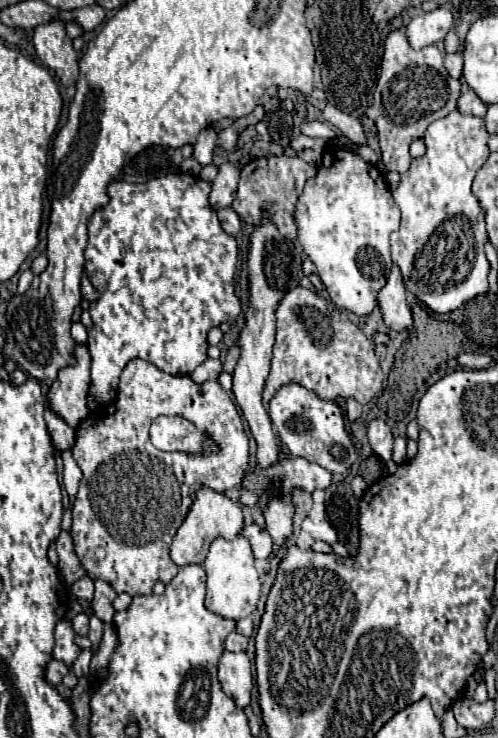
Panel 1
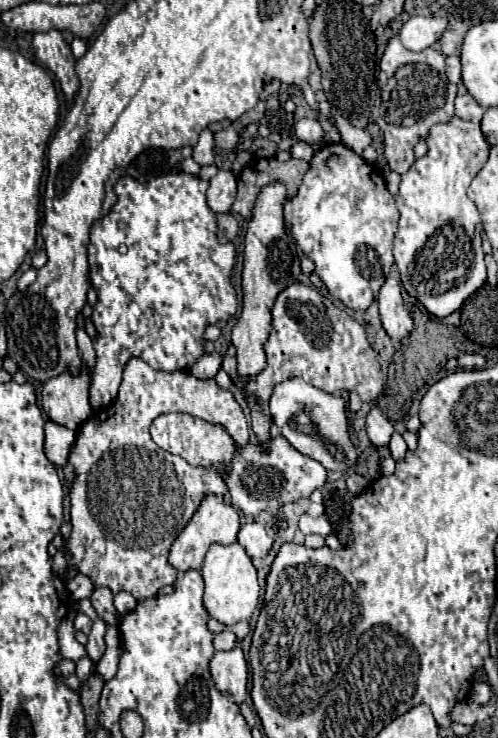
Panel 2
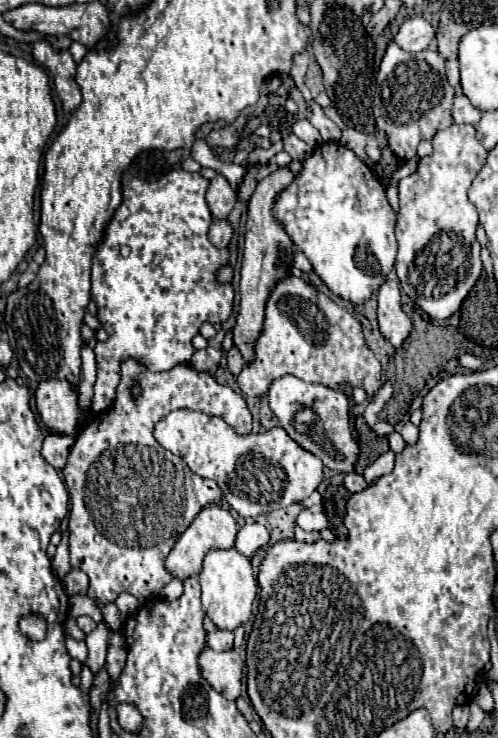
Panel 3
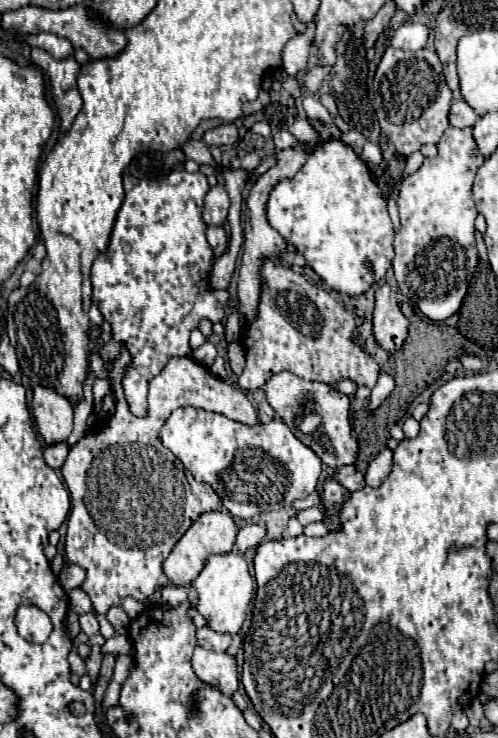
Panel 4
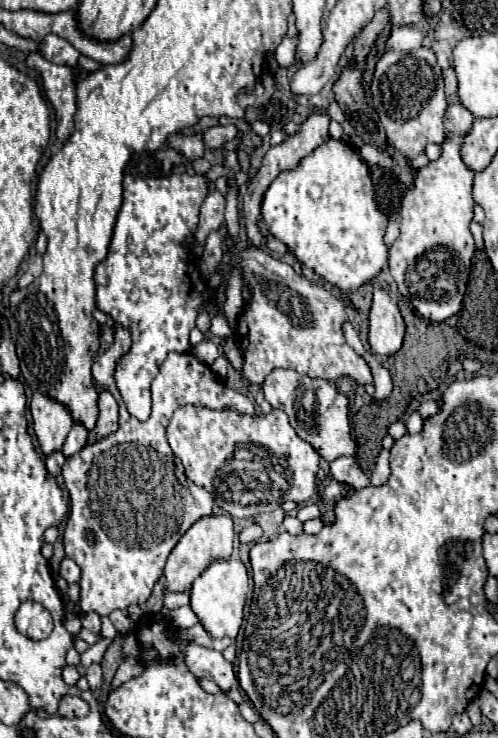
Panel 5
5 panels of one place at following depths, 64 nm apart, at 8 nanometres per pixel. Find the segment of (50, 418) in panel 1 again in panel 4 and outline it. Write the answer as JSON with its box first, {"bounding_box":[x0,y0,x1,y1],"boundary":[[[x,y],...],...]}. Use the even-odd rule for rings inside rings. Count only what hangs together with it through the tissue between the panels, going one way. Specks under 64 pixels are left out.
{"bounding_box":[44,442,68,468],"boundary":[[[56,442],[56,444],[48,444],[44,446],[44,460],[50,468],[62,468],[66,456],[68,456],[68,442]]]}

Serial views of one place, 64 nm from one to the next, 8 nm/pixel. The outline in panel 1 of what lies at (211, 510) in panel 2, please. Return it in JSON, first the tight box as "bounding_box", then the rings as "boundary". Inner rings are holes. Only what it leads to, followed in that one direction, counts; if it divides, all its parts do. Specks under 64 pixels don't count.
{"bounding_box":[170,486,244,566],"boundary":[[[208,486],[200,488],[194,496],[194,502],[182,522],[182,526],[178,528],[172,544],[170,544],[170,558],[178,564],[178,566],[184,566],[184,564],[202,564],[206,554],[208,554],[208,548],[212,544],[214,538],[218,536],[224,536],[226,540],[232,540],[232,536],[240,534],[244,528],[244,514],[242,514],[242,508],[230,500],[226,494],[222,492],[216,492]]]}

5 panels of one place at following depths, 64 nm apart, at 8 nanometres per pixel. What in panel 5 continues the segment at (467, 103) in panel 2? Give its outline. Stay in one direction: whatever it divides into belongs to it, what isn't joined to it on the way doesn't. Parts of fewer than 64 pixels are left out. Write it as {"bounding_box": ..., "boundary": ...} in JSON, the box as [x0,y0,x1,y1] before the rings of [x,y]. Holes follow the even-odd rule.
{"bounding_box":[446,102,474,134],"boundary":[[[460,102],[450,104],[448,112],[446,112],[446,132],[456,132],[456,134],[466,134],[474,124],[474,116],[468,108],[464,108]]]}

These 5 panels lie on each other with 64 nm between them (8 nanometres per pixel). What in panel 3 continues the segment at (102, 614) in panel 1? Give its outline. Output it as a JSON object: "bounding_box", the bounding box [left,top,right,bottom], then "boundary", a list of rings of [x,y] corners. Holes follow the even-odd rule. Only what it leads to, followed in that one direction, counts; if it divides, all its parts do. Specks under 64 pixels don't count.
{"bounding_box":[98,602,124,630],"boundary":[[[108,602],[108,604],[100,604],[98,606],[100,612],[102,612],[102,618],[104,622],[112,628],[112,630],[120,630],[124,626],[124,616],[120,614],[120,610],[116,608],[114,602]]]}

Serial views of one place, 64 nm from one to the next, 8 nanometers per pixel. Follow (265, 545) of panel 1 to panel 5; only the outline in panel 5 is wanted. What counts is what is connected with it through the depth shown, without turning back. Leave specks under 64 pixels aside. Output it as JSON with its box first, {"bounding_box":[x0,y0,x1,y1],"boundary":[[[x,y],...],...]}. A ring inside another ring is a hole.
{"bounding_box":[238,524,262,544],"boundary":[[[250,524],[248,528],[244,528],[244,530],[240,532],[238,538],[240,538],[242,544],[250,544],[250,542],[258,542],[260,536],[262,536],[262,528],[260,528],[258,524]]]}

